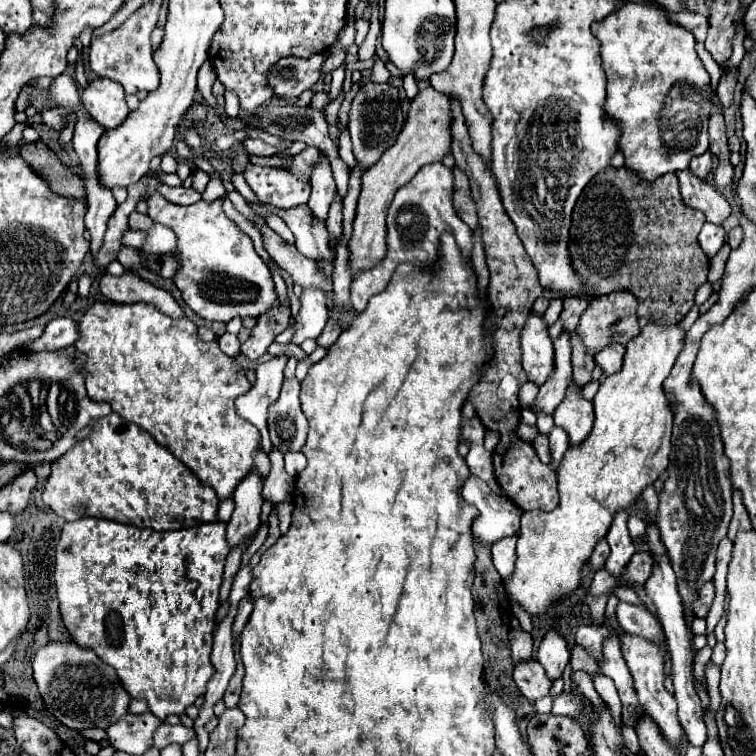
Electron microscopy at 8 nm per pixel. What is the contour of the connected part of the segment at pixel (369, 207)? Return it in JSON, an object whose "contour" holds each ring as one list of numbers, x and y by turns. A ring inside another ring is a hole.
{"contour":[[426,87,412,99,406,125,396,143,386,149,384,155,362,175,362,193,354,219,354,233,348,241,352,275,358,273,358,269,370,269,370,265,376,265,386,255,386,209,390,207,396,191,406,185,422,165,442,161,442,157,450,151,450,121,450,97]]}

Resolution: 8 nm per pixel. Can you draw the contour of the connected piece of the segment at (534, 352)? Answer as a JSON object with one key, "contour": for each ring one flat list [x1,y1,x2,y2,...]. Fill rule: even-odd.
{"contour":[[534,311,528,315,520,333,520,345,522,365,528,375,528,381,542,385,554,369,554,349,544,315,536,315]]}

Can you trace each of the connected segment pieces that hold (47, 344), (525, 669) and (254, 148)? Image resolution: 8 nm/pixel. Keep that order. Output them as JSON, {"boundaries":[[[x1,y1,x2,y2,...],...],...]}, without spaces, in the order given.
{"boundaries":[[[58,317,50,321,42,333,42,337,30,341,26,345,28,351,60,351,70,347,78,339,76,323,68,317]],[[534,659,514,665,514,683,522,691,522,695,528,697,530,701,548,695,550,685,552,685,550,679,546,677,542,665]],[[248,137,248,139,242,141,242,147,244,147,246,151,250,151,250,155,264,155,264,157,270,157,270,155,274,155,274,153,278,153,278,151,282,151,282,149,286,149,286,147,290,147,290,143,272,147,272,145,268,145,268,143,260,141,260,139,250,139,250,137]]]}

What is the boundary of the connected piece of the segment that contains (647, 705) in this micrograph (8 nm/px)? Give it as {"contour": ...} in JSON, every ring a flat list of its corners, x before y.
{"contour":[[620,633,620,643,622,643,622,653,624,659,630,667,630,673,634,677,634,689,638,693,638,699,642,703,642,707,646,709,646,713,658,723,658,727,662,729,662,733,666,735,666,739,678,747,680,737,682,737,682,727,676,715,676,701,674,695,670,695,664,687,664,657,662,657,662,649,658,649,658,645,650,645,648,641,644,641,642,637,634,637,628,633]]}

